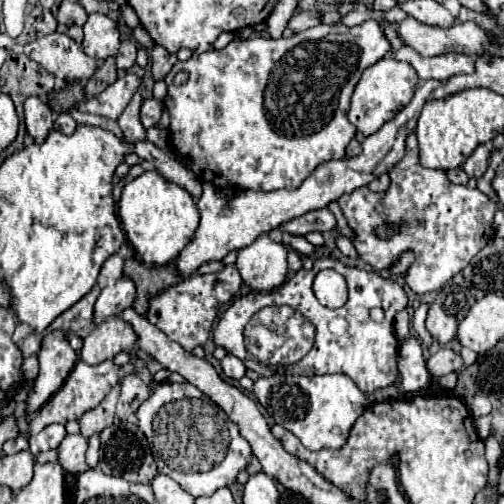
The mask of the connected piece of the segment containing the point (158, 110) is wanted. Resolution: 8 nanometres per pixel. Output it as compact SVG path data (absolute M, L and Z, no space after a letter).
M144 100L142 102L142 108L140 108L140 122L144 124L144 128L150 128L150 126L156 126L156 122L160 120L164 112L164 104L160 100Z

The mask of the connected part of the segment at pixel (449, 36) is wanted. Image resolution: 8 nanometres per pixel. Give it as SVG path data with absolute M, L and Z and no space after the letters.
M406 18L404 22L398 24L398 36L404 40L406 46L414 48L422 56L440 56L446 52L462 52L468 56L476 56L476 54L484 54L484 52L494 54L494 50L496 50L496 44L492 42L492 38L476 22L458 22L452 28L438 28L438 26L422 24L414 18Z

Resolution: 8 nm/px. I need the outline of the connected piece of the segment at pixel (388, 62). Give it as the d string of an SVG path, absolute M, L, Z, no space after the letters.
M384 56L382 60L378 60L374 66L370 66L362 74L362 80L358 82L358 86L352 94L352 104L350 104L350 110L348 110L350 122L364 136L378 132L384 122L392 120L412 100L418 84L420 84L420 78L408 62L398 62L392 56Z

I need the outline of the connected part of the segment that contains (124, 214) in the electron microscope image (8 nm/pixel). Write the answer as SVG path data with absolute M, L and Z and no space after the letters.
M146 170L142 176L124 186L118 202L118 216L128 242L146 266L170 264L194 238L200 220L194 198L180 186L166 182L156 170Z

